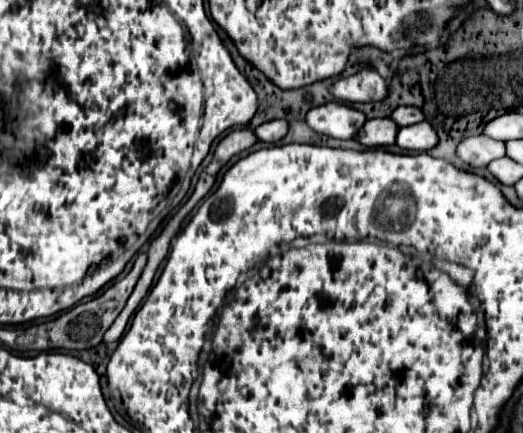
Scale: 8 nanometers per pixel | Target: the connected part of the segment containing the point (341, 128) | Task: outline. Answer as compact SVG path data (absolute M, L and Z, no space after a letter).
M329 103L329 107L313 107L307 113L305 121L319 135L333 139L351 139L365 123L365 115L341 103Z

